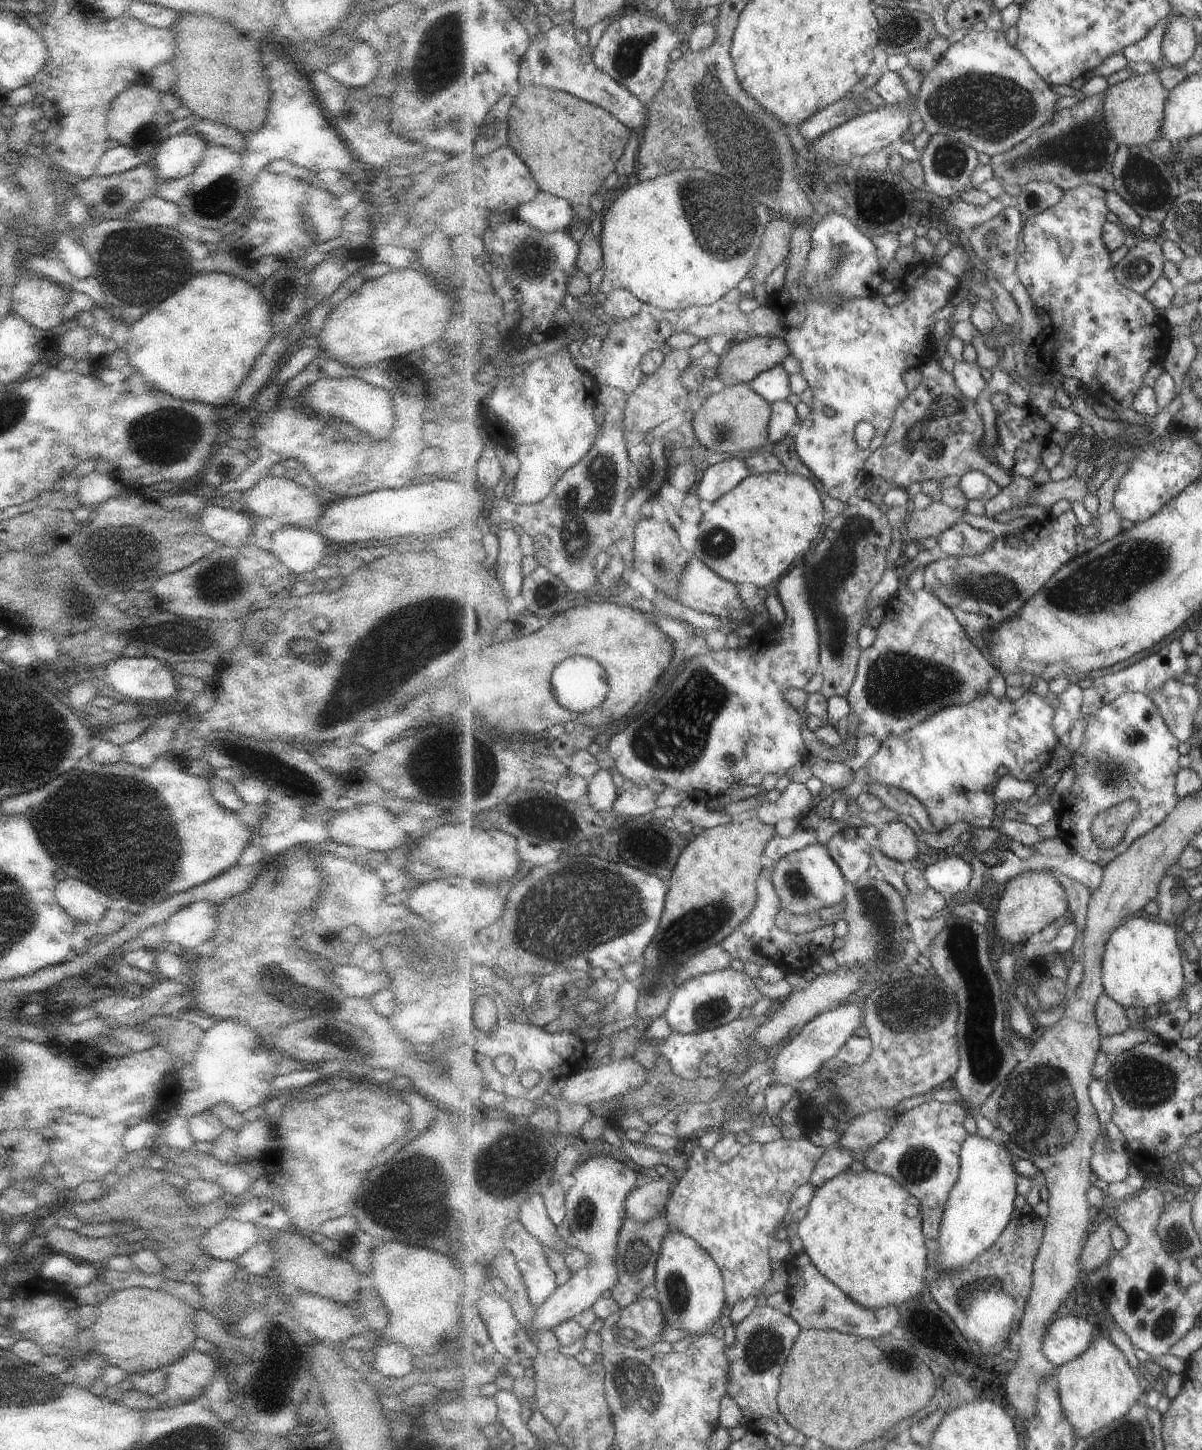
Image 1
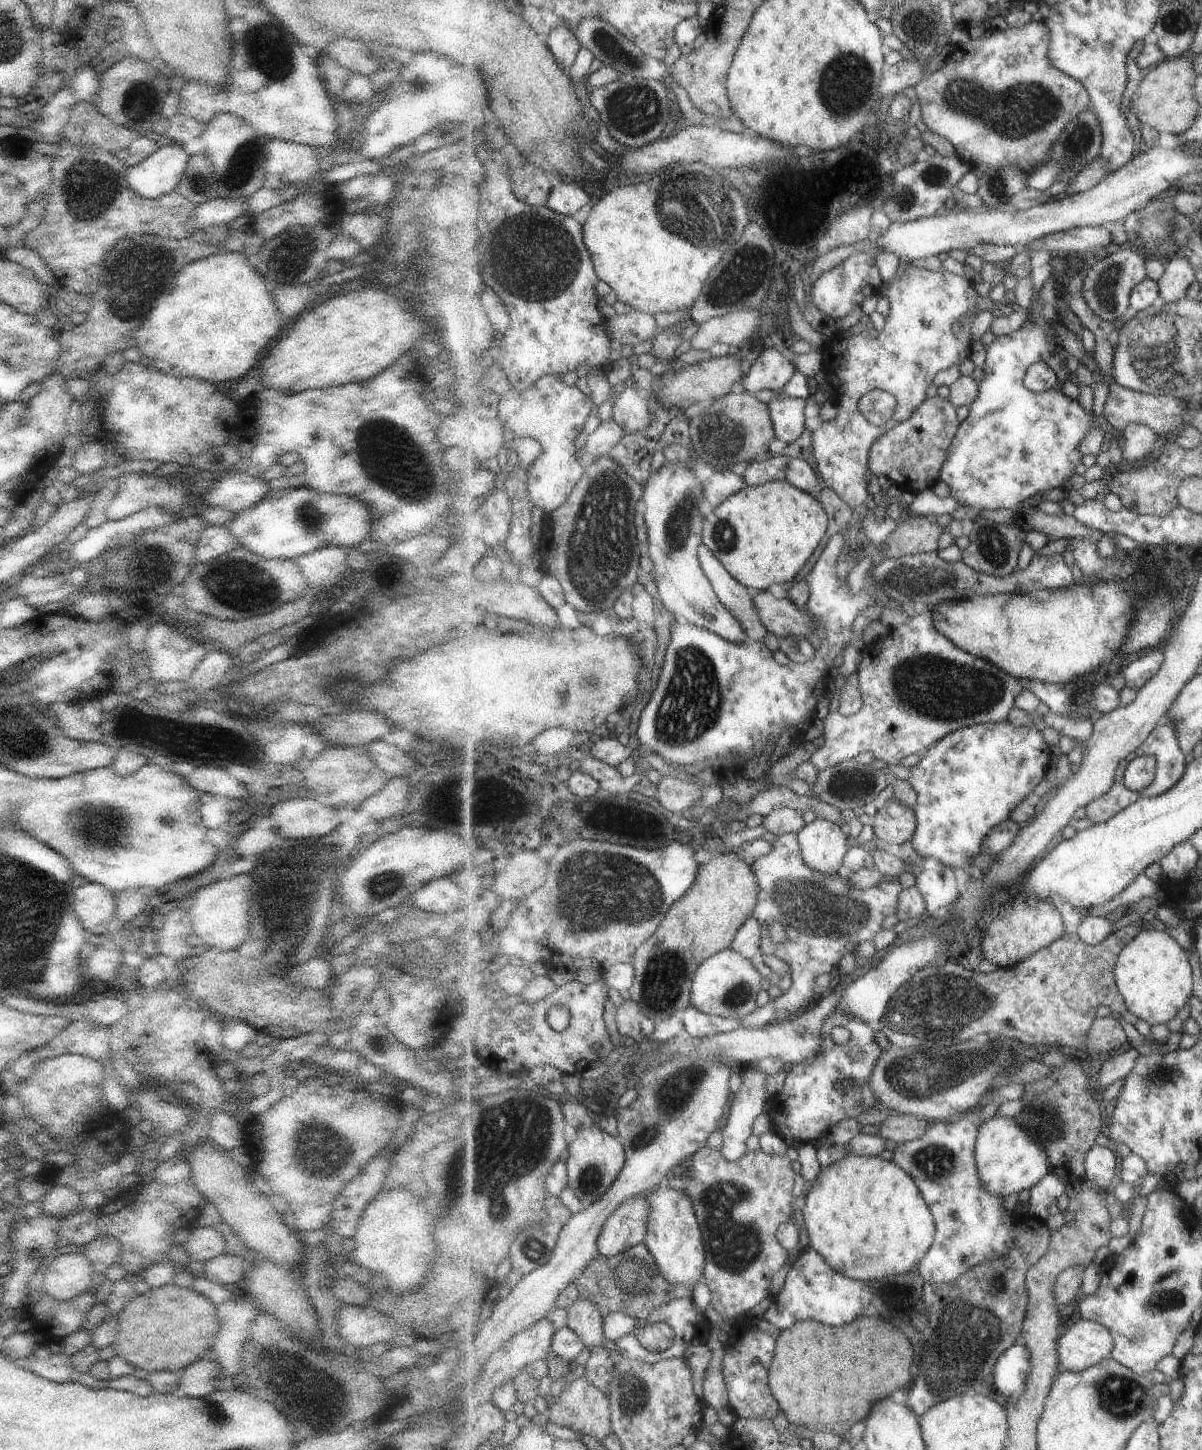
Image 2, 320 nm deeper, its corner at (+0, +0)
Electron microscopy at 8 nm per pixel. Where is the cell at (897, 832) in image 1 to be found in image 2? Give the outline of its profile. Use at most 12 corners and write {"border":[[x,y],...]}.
{"border":[[895,799],[872,818],[874,839],[883,845],[911,841],[914,809]]}

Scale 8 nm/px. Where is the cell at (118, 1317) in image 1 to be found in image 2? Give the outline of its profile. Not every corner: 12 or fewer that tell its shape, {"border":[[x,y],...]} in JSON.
{"border":[[147,1289],[118,1314],[115,1354],[180,1373],[212,1349],[216,1306]]}

